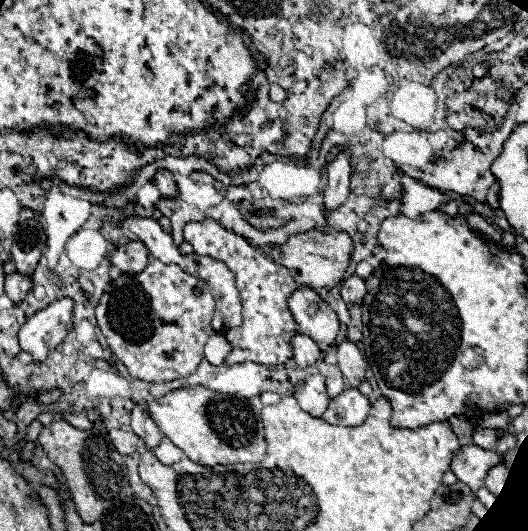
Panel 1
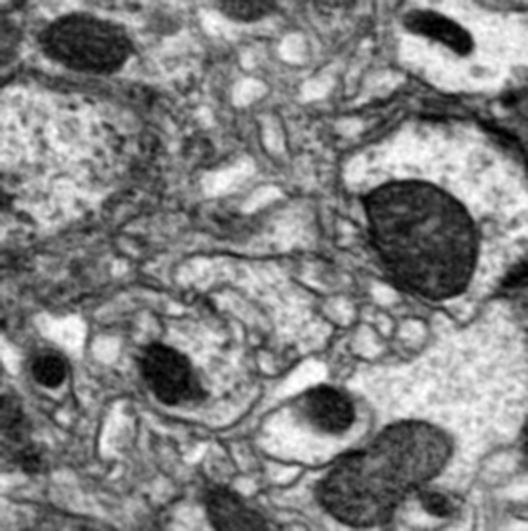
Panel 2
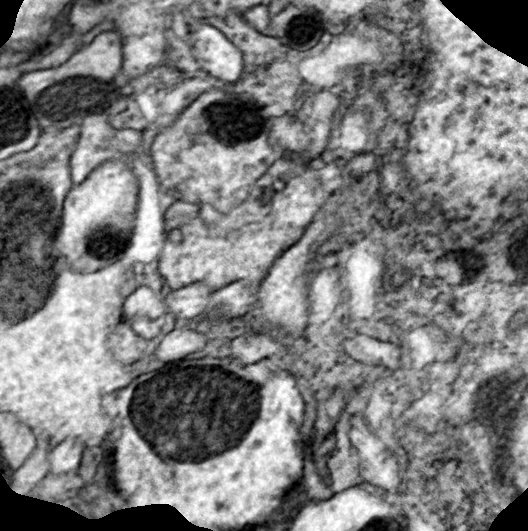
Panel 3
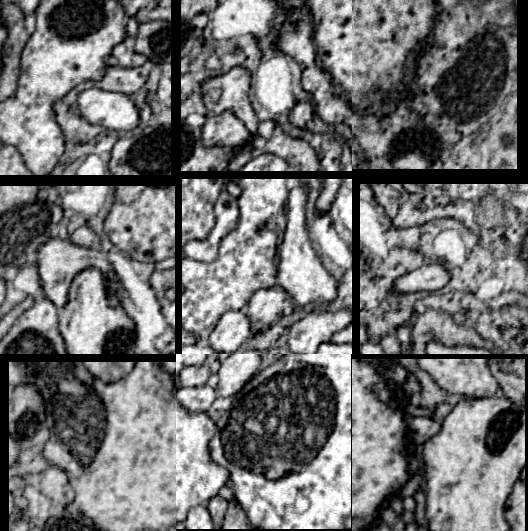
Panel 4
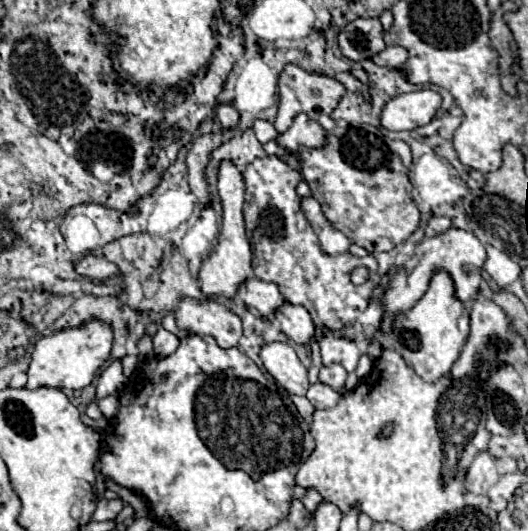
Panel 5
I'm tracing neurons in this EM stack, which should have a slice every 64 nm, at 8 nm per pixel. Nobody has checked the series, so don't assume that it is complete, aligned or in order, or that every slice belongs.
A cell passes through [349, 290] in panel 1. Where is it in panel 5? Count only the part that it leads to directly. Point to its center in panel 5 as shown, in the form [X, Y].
[209, 319]

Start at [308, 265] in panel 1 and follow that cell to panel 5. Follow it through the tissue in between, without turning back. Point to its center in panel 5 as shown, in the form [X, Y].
[222, 274]

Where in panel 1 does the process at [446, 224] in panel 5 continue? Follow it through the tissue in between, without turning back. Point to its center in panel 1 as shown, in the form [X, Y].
[143, 427]

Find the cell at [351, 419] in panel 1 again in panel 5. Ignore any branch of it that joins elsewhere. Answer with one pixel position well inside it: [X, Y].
[322, 397]

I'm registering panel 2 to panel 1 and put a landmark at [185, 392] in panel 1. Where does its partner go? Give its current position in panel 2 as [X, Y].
[268, 413]

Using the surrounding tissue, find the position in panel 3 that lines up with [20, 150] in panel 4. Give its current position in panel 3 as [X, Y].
[125, 42]

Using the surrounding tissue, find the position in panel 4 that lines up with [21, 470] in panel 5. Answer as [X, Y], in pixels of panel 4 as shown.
[502, 474]

